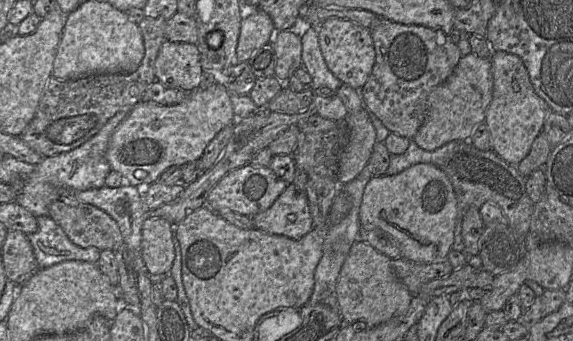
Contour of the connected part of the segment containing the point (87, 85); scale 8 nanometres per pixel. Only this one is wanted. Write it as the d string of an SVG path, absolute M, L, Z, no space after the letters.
M145 17L138 24L143 36L144 57L133 73L98 74L67 81L51 76L33 119L18 137L43 158L55 156L81 146L117 112L138 104L146 89L156 80L155 60L161 45L167 41L166 20Z

